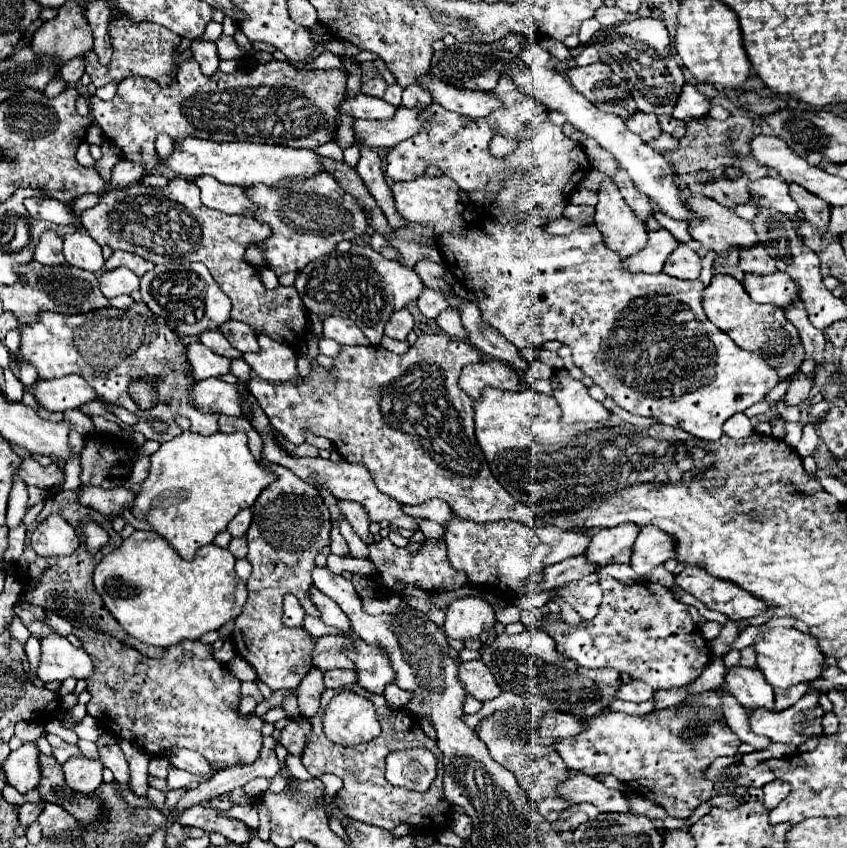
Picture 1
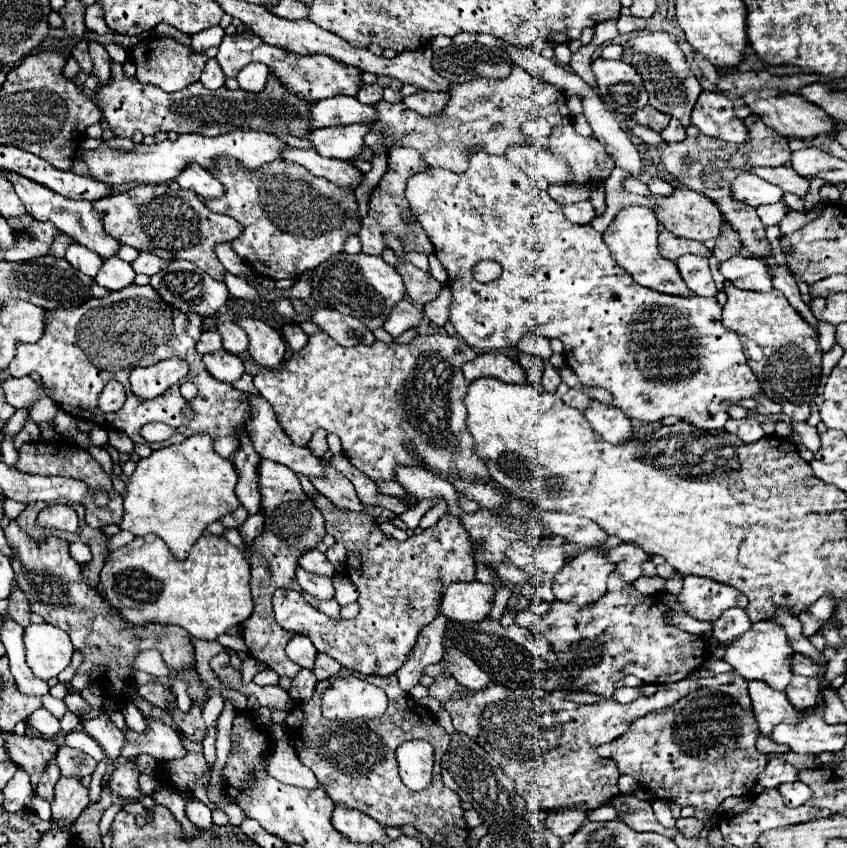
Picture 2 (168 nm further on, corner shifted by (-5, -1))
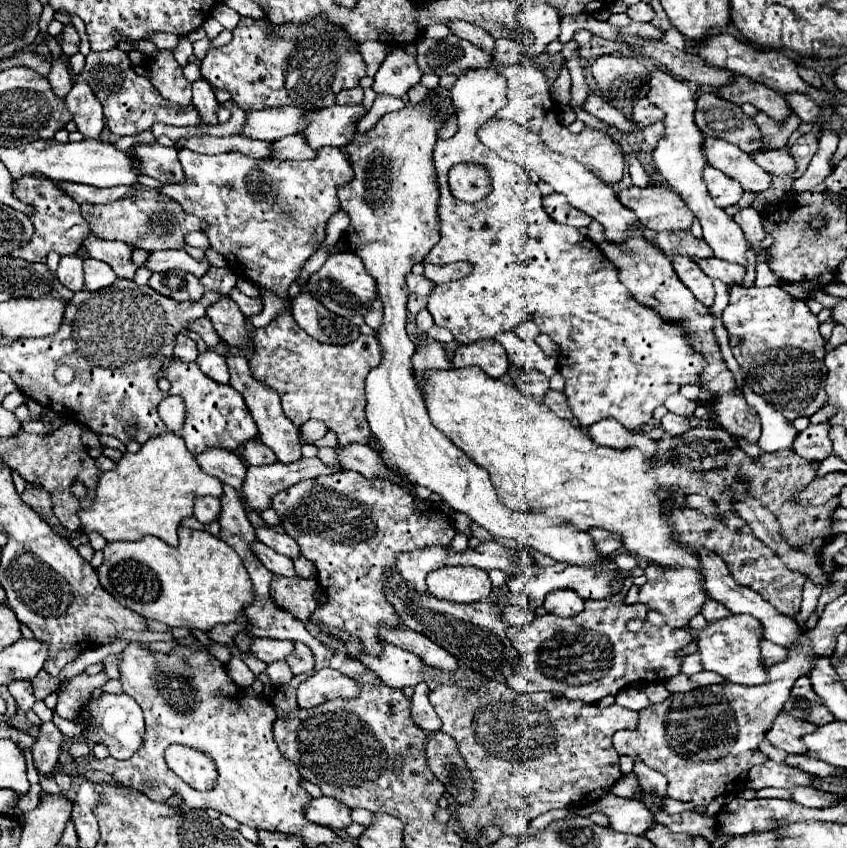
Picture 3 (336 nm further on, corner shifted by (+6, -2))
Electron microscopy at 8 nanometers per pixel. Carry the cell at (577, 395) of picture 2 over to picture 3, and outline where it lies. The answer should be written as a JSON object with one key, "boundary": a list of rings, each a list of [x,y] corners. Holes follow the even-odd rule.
{"boundary":[[[495,40],[493,64],[485,70],[465,72],[455,86],[449,90],[459,120],[459,132],[449,138],[436,142],[433,152],[434,165],[439,178],[439,218],[443,224],[441,240],[425,256],[425,262],[431,264],[449,264],[449,262],[473,262],[473,272],[465,280],[455,280],[447,284],[437,284],[429,296],[427,310],[433,314],[437,326],[447,328],[459,344],[473,344],[479,340],[493,340],[497,334],[509,332],[525,320],[533,320],[543,334],[549,334],[559,346],[559,372],[565,378],[565,398],[579,420],[581,426],[591,426],[601,418],[615,418],[627,430],[635,430],[647,424],[653,416],[653,410],[665,402],[667,396],[677,394],[683,384],[701,384],[701,370],[705,370],[705,360],[699,352],[689,348],[681,324],[665,324],[653,308],[637,304],[637,300],[625,294],[625,286],[619,282],[617,272],[611,270],[609,260],[599,252],[597,244],[583,236],[577,228],[557,224],[541,206],[541,192],[535,182],[523,172],[521,166],[499,158],[495,152],[485,148],[477,140],[477,128],[495,112],[507,104],[505,98],[505,78],[501,78],[495,68],[497,64],[521,64],[525,60],[535,60],[543,48],[537,44],[523,46],[513,40]],[[459,162],[483,164],[491,176],[491,192],[487,198],[467,204],[457,200],[451,194],[447,184],[447,172]]]}

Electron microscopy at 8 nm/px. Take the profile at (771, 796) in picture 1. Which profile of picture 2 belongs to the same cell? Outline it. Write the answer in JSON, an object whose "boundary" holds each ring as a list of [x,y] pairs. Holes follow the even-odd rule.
{"boundary":[[[794,781],[794,783],[784,783],[778,787],[786,807],[800,807],[804,803],[808,803],[812,799],[812,791],[806,783],[802,781]]]}

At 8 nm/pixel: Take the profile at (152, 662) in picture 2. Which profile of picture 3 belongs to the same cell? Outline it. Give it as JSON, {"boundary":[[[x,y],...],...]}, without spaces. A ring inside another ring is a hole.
{"boundary":[[[99,672],[95,676],[79,674],[71,680],[67,680],[65,688],[59,688],[59,702],[57,702],[57,714],[65,720],[73,720],[81,708],[91,700],[91,692],[95,688],[103,688],[109,682],[105,672]]]}

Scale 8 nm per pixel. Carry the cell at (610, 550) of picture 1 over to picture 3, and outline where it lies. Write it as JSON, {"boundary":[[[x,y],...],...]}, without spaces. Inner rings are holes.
{"boundary":[[[557,590],[557,592],[549,592],[549,596],[545,596],[545,610],[557,616],[573,616],[579,614],[583,610],[583,600],[569,590]]]}

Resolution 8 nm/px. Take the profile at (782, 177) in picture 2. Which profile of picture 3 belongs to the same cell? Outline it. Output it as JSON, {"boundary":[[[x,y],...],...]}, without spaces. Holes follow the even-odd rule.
{"boundary":[[[705,138],[705,158],[713,168],[741,182],[745,190],[763,192],[773,184],[773,174],[765,172],[749,154],[725,140]]]}

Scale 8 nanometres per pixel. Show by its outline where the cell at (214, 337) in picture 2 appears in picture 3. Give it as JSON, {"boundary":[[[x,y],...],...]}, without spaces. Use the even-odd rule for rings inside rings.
{"boundary":[[[181,332],[177,336],[177,344],[175,344],[175,356],[181,358],[181,360],[197,360],[199,352],[197,352],[197,344],[187,336],[187,332]]]}

